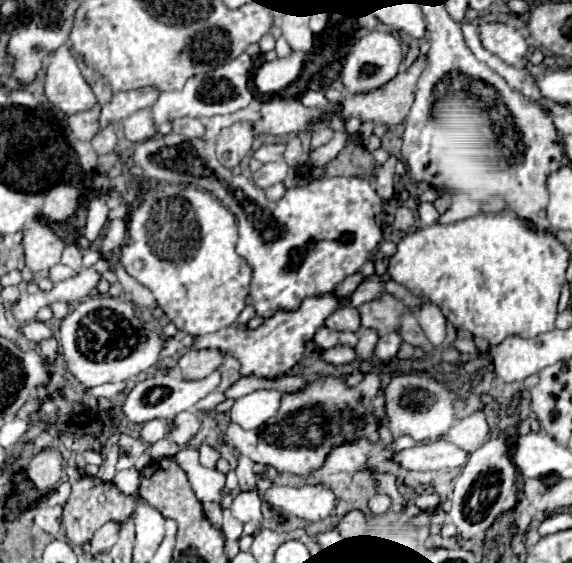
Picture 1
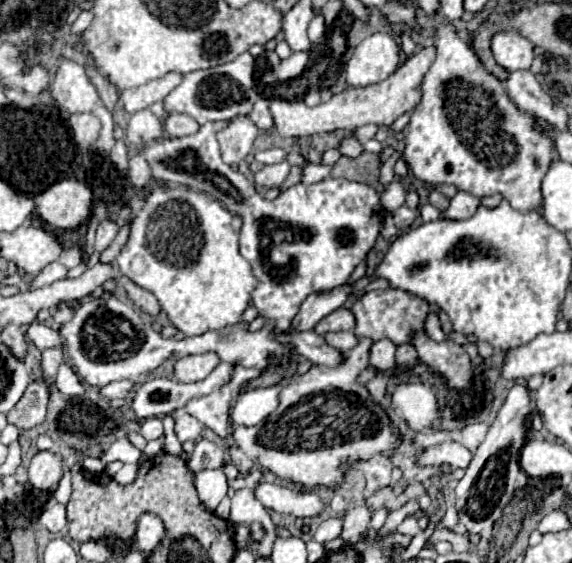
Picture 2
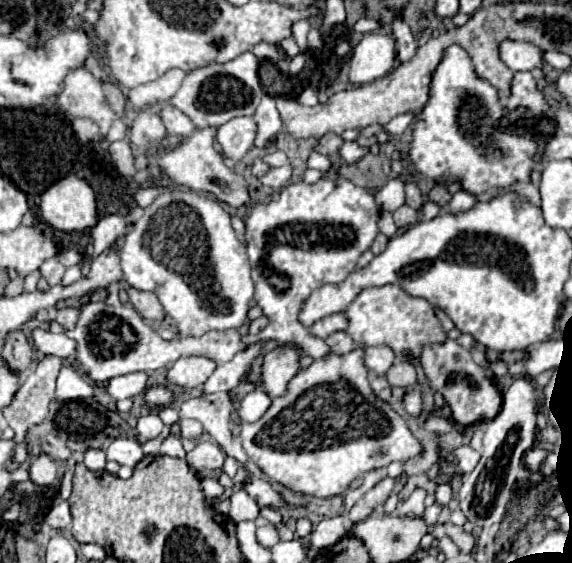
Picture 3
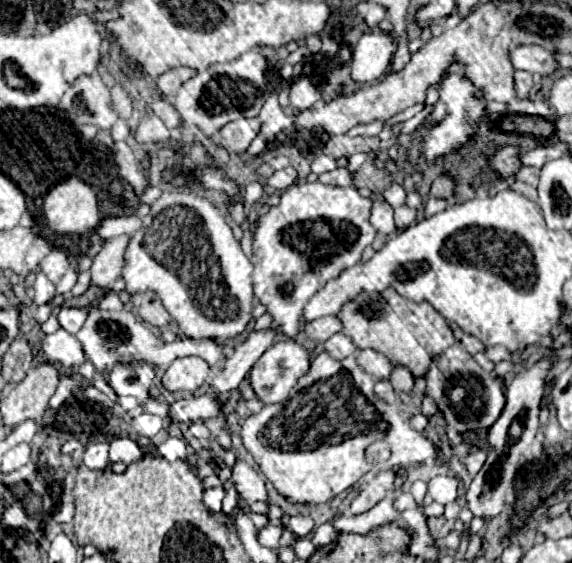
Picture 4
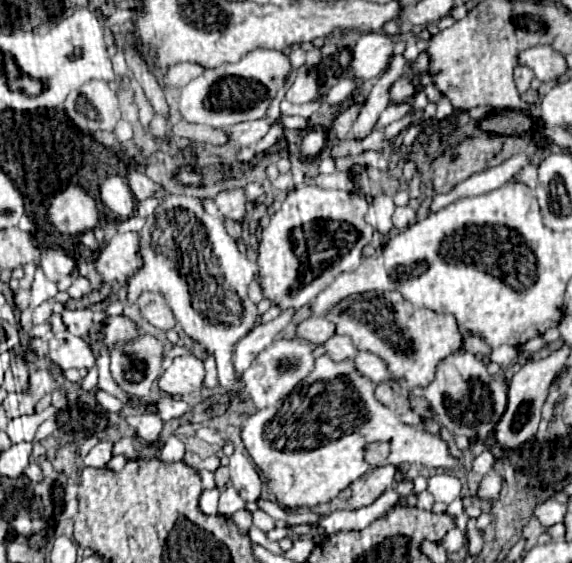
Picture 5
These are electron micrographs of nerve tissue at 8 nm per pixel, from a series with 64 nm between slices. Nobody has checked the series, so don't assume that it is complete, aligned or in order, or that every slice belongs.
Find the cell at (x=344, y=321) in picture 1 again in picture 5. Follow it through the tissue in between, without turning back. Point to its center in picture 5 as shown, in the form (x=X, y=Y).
(x=316, y=330)

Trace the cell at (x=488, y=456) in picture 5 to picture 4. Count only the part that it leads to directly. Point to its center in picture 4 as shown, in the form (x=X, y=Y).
(x=474, y=461)

